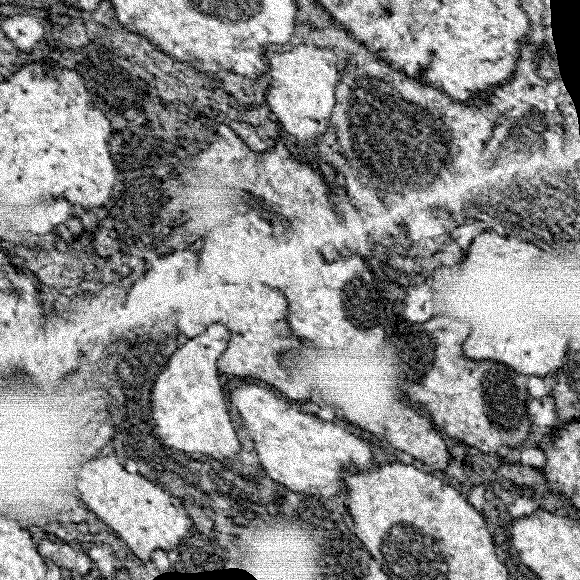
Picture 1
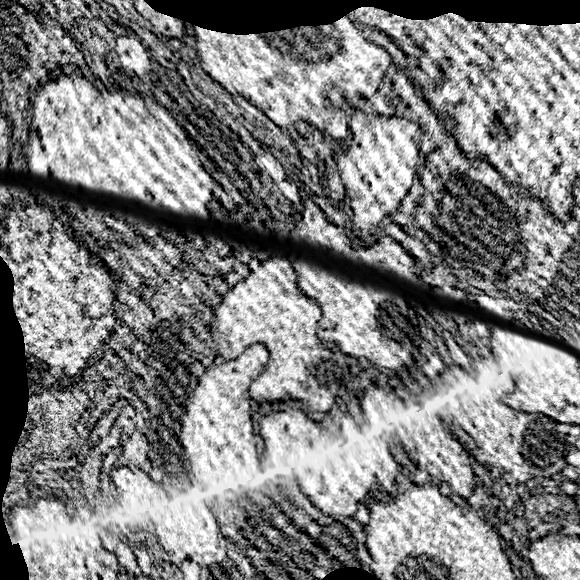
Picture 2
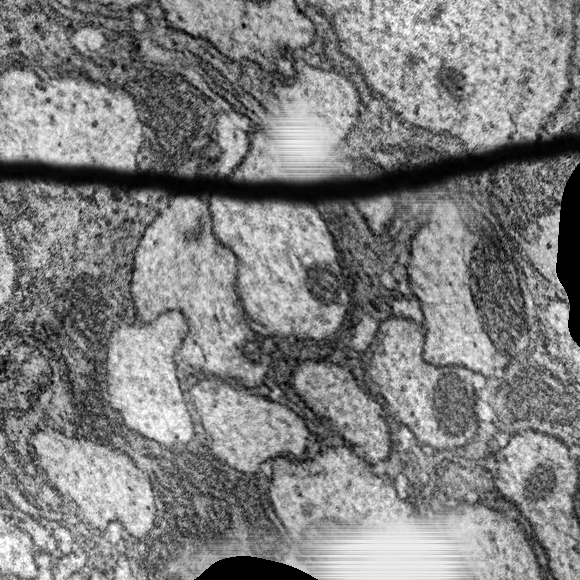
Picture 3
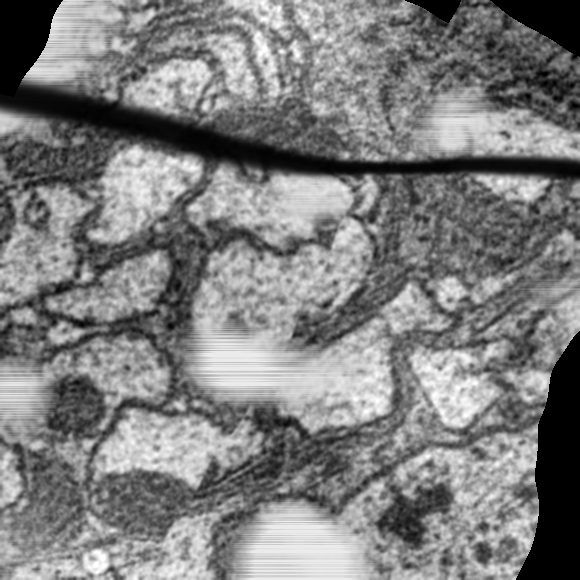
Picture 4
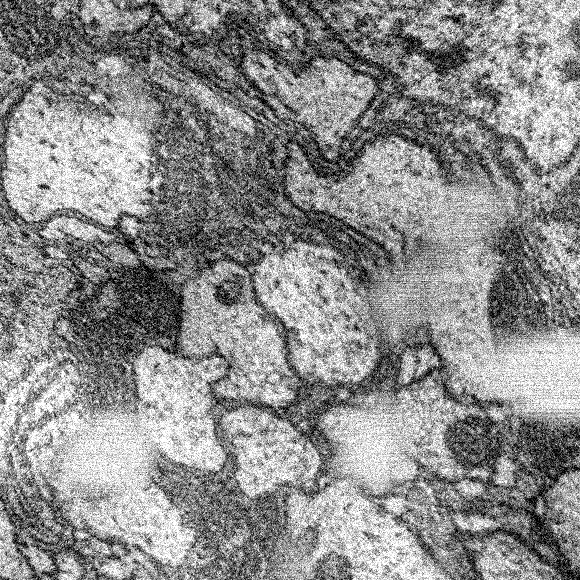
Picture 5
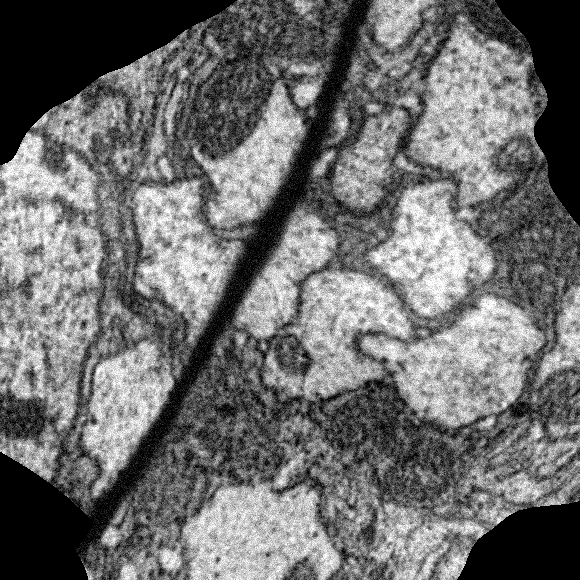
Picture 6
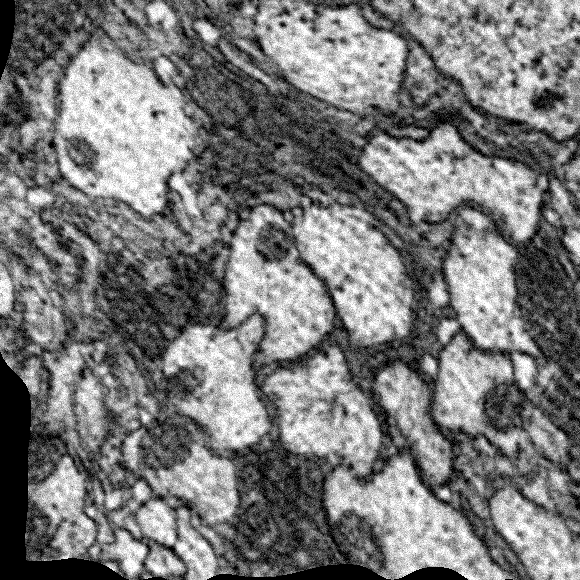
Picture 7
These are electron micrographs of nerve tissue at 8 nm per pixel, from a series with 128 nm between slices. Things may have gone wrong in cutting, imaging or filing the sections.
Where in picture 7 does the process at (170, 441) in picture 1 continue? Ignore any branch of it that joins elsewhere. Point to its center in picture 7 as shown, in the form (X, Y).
(223, 400)

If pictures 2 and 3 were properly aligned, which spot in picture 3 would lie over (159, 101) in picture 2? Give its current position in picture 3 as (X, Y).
(105, 67)

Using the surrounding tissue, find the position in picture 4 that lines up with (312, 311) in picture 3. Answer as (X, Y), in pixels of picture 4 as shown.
(216, 304)

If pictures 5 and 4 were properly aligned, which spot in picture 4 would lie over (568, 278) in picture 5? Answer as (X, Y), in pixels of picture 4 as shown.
(193, 527)

